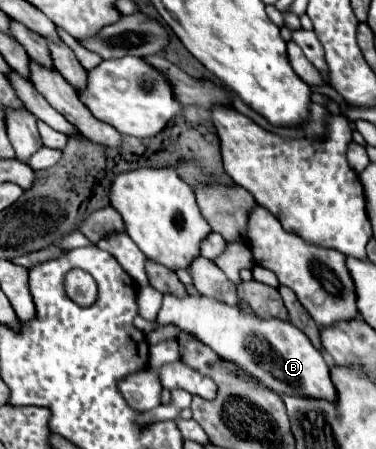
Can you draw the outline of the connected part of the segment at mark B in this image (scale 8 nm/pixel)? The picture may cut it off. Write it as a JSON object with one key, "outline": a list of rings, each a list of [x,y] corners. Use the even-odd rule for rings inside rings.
{"outline":[[[165,294],[163,306],[155,320],[155,326],[161,324],[177,324],[181,330],[195,334],[221,358],[239,364],[279,394],[317,398],[329,404],[337,404],[337,390],[331,382],[329,366],[325,364],[317,348],[313,348],[311,340],[291,322],[281,322],[277,318],[249,318],[243,316],[237,306],[227,306],[205,296],[189,294],[185,298],[177,298],[173,294]]]}

